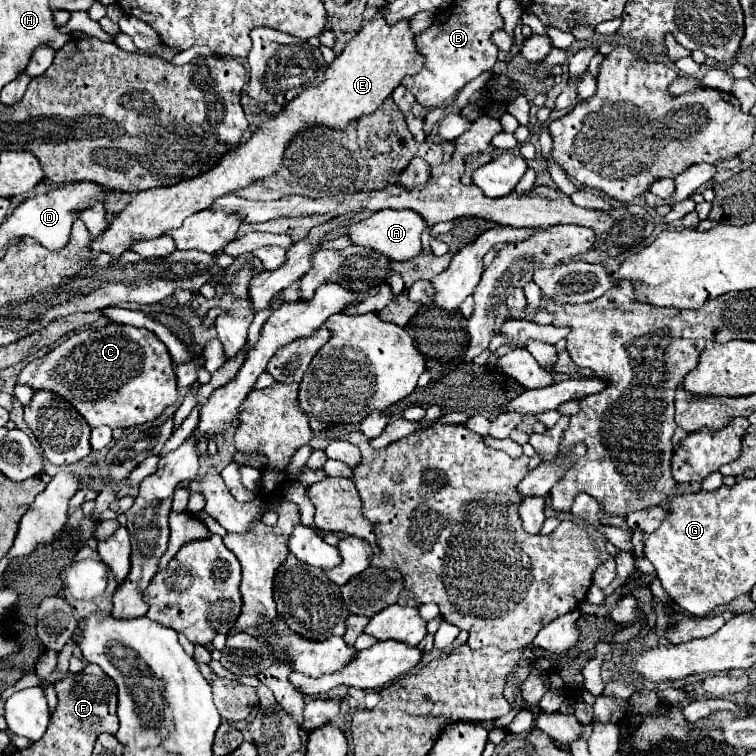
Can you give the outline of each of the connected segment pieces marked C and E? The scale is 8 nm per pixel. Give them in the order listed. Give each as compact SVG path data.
M113 322L103 328L81 330L43 358L29 362L21 370L17 384L55 392L65 398L91 428L103 424L109 428L141 426L177 402L177 378L167 346L145 328Z
M381 6L377 14L363 24L363 28L345 44L343 52L333 60L333 64L327 66L325 80L315 88L303 90L285 106L281 114L277 114L269 122L263 122L245 146L239 146L231 154L225 154L215 164L215 168L211 168L207 174L201 174L199 178L191 178L191 182L179 182L179 186L137 192L131 204L113 220L107 234L99 240L93 240L93 258L99 252L121 256L125 250L129 250L133 240L163 236L167 230L181 226L187 216L209 208L215 198L231 194L233 190L243 188L253 180L261 180L277 172L281 168L285 146L297 132L305 130L307 124L345 128L351 120L357 120L379 108L407 74L417 74L425 64L423 54L417 52L415 34L409 26L409 20L389 24L385 20L383 8L385 6Z

